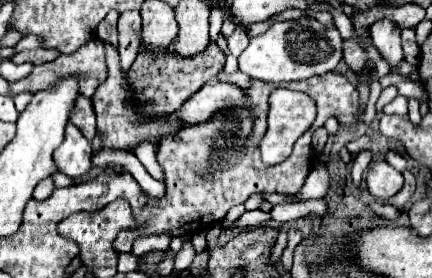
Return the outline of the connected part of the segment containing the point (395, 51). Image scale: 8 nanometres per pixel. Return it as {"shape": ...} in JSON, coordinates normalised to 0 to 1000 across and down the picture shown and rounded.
{"shape":[[[884,65],[884,72],[866,79],[856,101],[856,122],[861,122],[866,165],[875,173],[875,187],[903,237],[935,216],[931,165],[926,165],[926,101],[907,72]]]}

